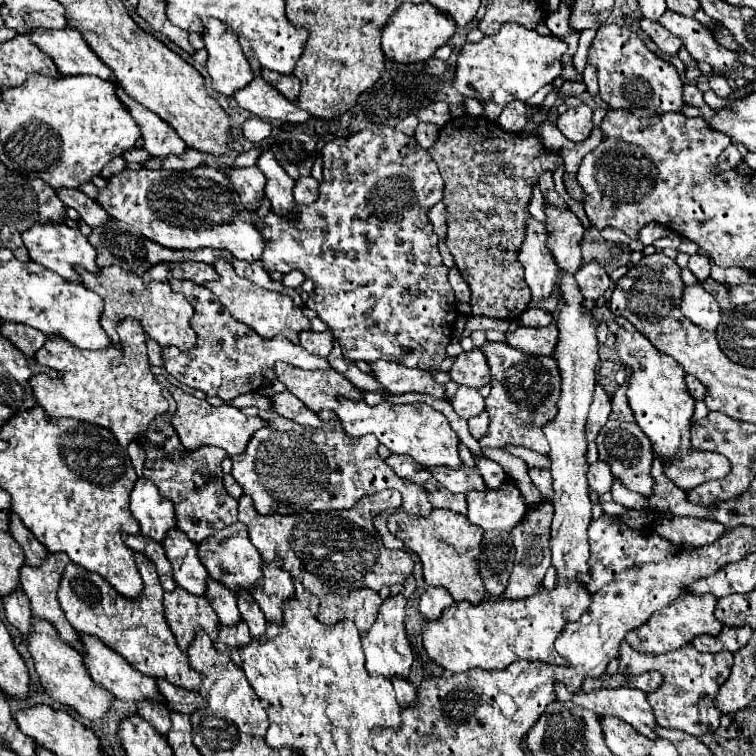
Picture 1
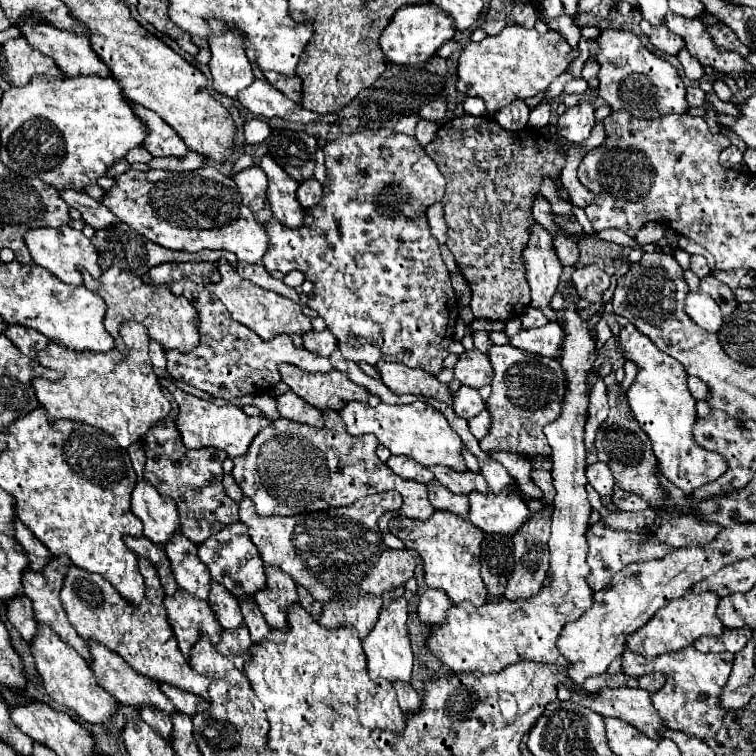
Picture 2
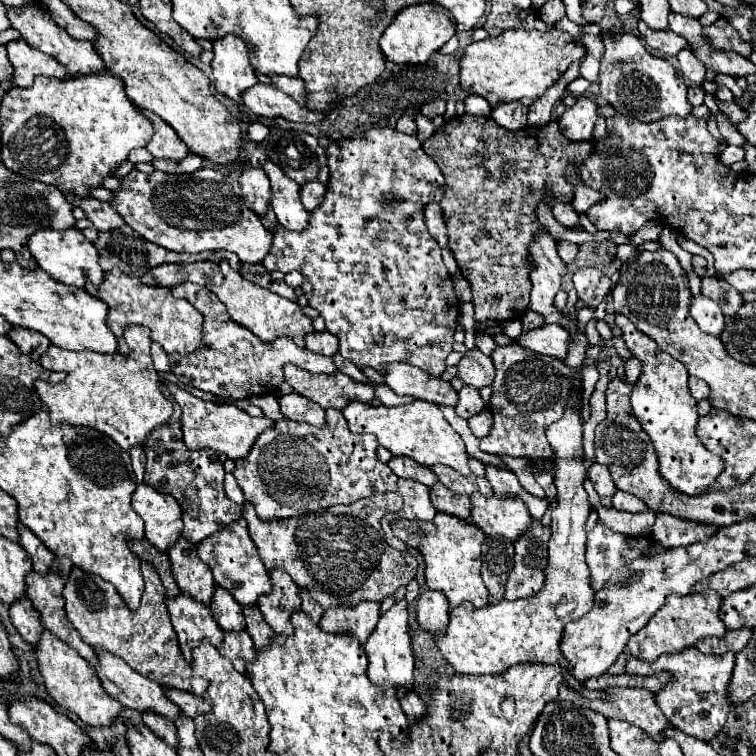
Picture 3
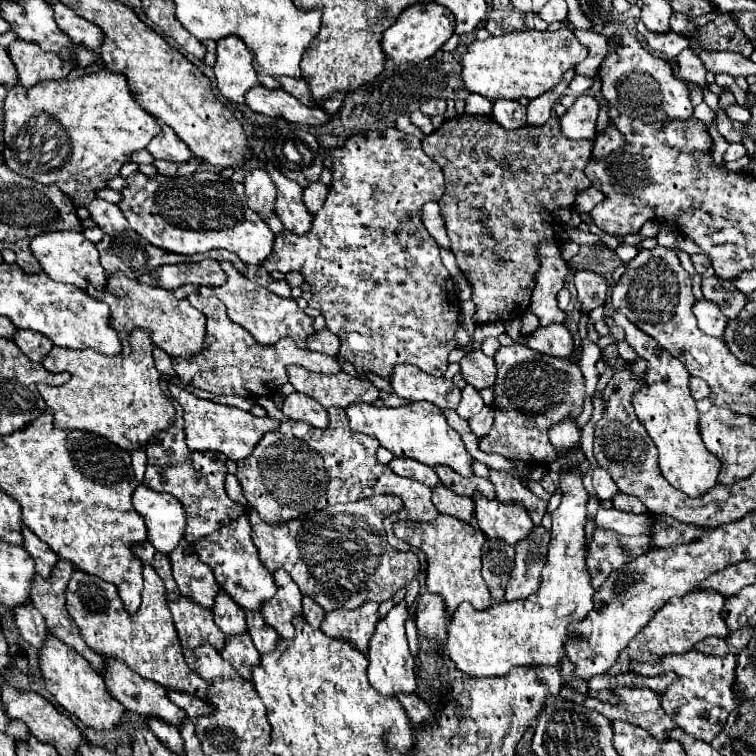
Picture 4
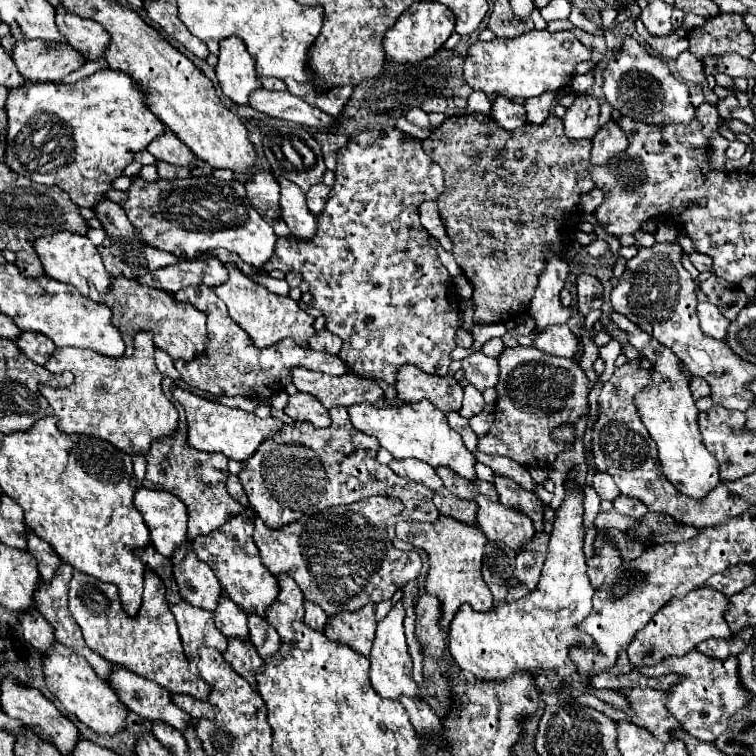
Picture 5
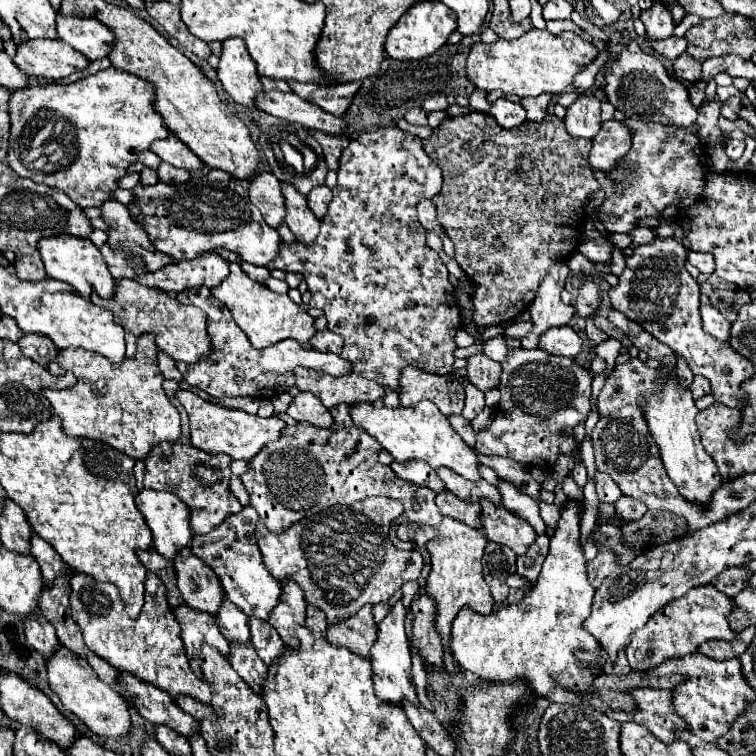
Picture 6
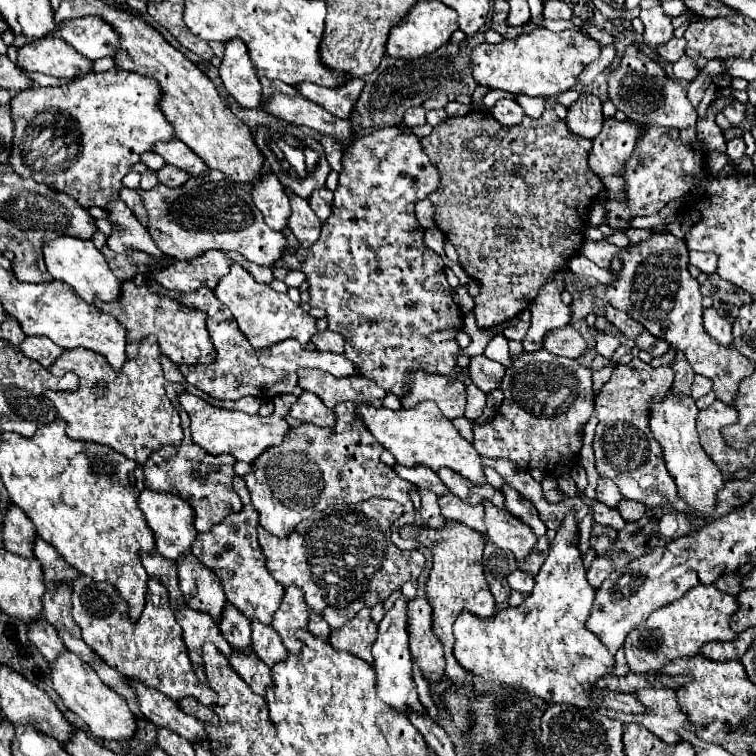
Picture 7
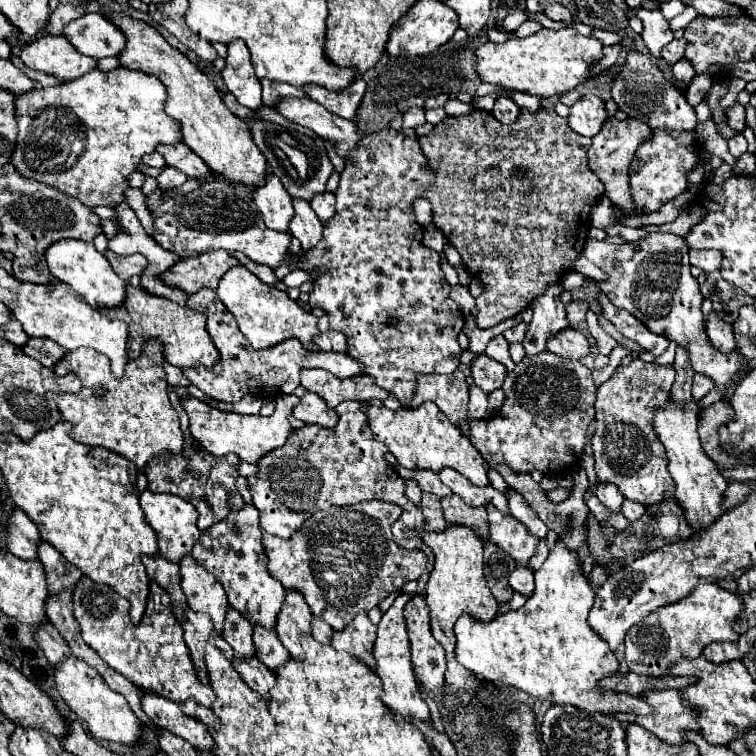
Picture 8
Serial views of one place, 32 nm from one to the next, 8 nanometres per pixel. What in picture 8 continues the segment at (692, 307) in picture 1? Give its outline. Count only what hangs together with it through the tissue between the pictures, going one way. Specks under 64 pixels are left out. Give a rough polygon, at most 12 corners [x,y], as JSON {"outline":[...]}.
{"outline":[[708,316],[706,334],[720,352],[734,352],[732,324]]}

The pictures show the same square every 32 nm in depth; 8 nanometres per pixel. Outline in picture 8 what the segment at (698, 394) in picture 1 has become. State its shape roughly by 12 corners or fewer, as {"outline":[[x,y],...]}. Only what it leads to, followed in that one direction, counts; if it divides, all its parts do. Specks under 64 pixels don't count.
{"outline":[[704,374],[694,376],[692,396],[702,400],[714,388],[714,380]]}

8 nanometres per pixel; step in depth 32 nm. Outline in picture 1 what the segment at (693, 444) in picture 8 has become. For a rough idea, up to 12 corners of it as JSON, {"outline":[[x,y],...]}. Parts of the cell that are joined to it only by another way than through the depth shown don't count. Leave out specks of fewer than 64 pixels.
{"outline":[[626,318],[626,396],[664,474],[684,492],[730,472],[690,446],[686,374]]}

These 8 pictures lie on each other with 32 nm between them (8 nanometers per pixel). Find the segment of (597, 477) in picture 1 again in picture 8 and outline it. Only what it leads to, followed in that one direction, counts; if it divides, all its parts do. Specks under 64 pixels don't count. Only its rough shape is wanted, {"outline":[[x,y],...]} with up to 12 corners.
{"outline":[[598,484],[594,494],[610,512],[622,510],[624,498],[614,484]]}

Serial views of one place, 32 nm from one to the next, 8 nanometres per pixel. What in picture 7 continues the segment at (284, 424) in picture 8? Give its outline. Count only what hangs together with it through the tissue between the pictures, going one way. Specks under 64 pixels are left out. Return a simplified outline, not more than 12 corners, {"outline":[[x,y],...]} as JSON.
{"outline":[[188,392],[194,444],[254,462],[284,442],[298,398],[274,397],[274,412],[220,410]]}

